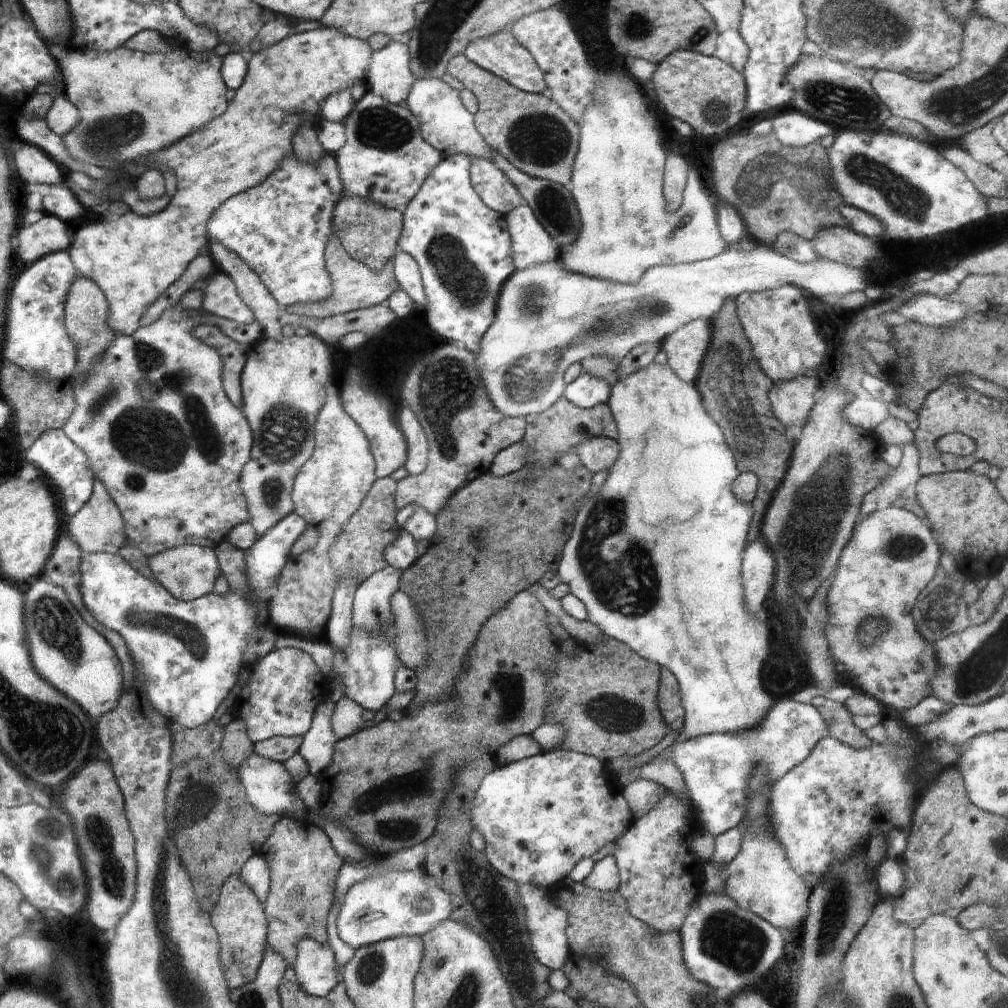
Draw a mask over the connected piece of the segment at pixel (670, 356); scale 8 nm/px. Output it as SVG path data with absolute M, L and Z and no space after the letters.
M696 319L669 334L661 344L667 354L667 365L684 382L698 378L702 358L712 342L712 326L708 319Z

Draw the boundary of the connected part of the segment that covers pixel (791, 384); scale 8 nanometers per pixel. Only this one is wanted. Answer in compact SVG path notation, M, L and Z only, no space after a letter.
M806 374L775 382L768 393L772 412L785 428L792 425L798 431L816 404L814 394L821 384L816 376L812 376L814 375Z

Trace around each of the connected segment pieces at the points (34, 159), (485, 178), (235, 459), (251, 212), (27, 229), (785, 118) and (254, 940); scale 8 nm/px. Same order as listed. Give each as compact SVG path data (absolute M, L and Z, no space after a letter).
M23 142L22 150L13 151L13 164L23 183L62 185L68 188L66 173L61 174L54 161L38 147Z
M471 157L469 173L474 190L489 209L505 215L524 205L519 190L491 158Z
M179 303L172 310L166 311L155 323L149 324L148 326L144 326L142 324L131 335L118 334L118 336L114 337L112 339L111 345L108 346L106 352L103 354L103 357L100 359L100 362L97 362L93 366L92 372L89 375L85 375L84 383L80 383L79 380L74 381L73 378L69 379L70 384L72 384L72 390L76 395L76 412L71 414L68 422L66 422L66 426L63 426L62 429L64 429L64 432L68 435L68 438L71 438L72 442L75 442L77 447L80 446L80 448L82 448L82 450L86 453L93 474L96 474L96 477L98 477L104 483L108 494L110 494L112 500L114 500L116 503L116 506L121 512L122 518L125 522L125 534L128 542L136 546L136 548L140 549L148 557L151 555L157 555L159 552L168 549L179 547L180 545L200 545L214 549L220 543L226 540L228 532L230 532L230 530L232 530L236 524L249 522L249 510L247 509L246 499L240 486L240 473L242 467L249 461L249 458L251 457L253 436L250 425L248 424L246 417L243 415L243 412L235 404L232 404L232 401L224 392L221 375L223 371L223 362L220 358L220 355L218 352L216 352L216 350L214 350L214 348L208 346L203 340L200 340L198 336L194 336L194 330L196 330L196 327L199 326L202 321L203 319L199 318L199 310L184 310Z
M324 150L322 152L315 163L288 153L288 158L280 162L280 168L268 174L260 186L226 199L208 221L208 242L218 241L225 249L233 250L251 271L260 276L281 309L296 303L323 301L333 291L324 251L328 237L333 233L334 207L345 192L335 155Z
M45 214L38 222L21 226L18 230L18 256L30 264L47 254L68 250L73 245L68 224L57 216Z
M786 112L772 119L772 133L786 146L806 146L833 133L826 122L820 122L802 112Z
M238 875L228 877L220 888L214 908L209 912L211 923L219 938L219 957L229 990L240 988L256 978L267 949L267 918L264 904L260 902L249 884Z

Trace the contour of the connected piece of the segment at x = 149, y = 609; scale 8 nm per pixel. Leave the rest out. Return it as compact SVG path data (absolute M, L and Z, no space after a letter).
M292 511L243 551L245 565L241 570L250 586L250 593L230 589L223 595L212 592L191 601L174 598L160 582L151 581L130 567L127 559L120 554L83 553L79 564L83 603L95 621L125 638L130 654L134 654L132 660L138 660L134 662L134 670L145 688L150 704L170 722L176 721L182 726L194 728L212 721L218 706L236 684L238 672L246 667L242 662L244 650L252 642L258 642L260 632L267 624L268 616L263 621L260 612L268 612L272 590L277 585L286 561L292 558L292 545L307 526L305 518Z

